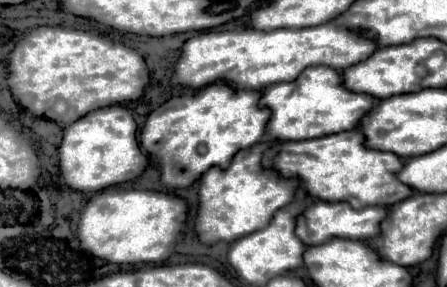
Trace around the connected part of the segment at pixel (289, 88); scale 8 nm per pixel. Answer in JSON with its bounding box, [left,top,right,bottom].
[260,65,374,141]

